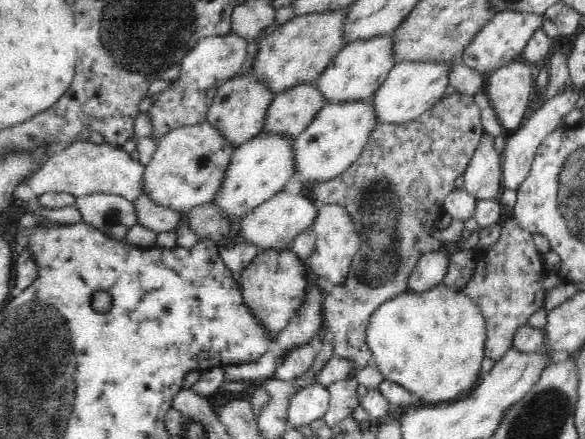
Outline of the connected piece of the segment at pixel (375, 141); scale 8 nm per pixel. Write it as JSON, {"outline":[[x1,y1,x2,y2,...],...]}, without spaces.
{"outline":[[454,93,441,98,435,105,414,120,405,123,380,122,363,148,360,158,330,182,312,184,311,198,320,200,325,205,340,205,352,218,357,240,360,241,358,252,352,258,349,276,344,285,329,288,324,299,323,328,325,337,332,338,334,355,352,359,354,370,346,379,354,379,355,372,372,364,372,353,366,342,365,328,376,312,388,300,403,294,408,288,411,272,424,254,438,252,442,241,432,237,432,230,437,229,437,222,445,214,444,199,455,190,455,180,463,176,476,147,484,134,480,121,480,109,474,103,473,95]]}

